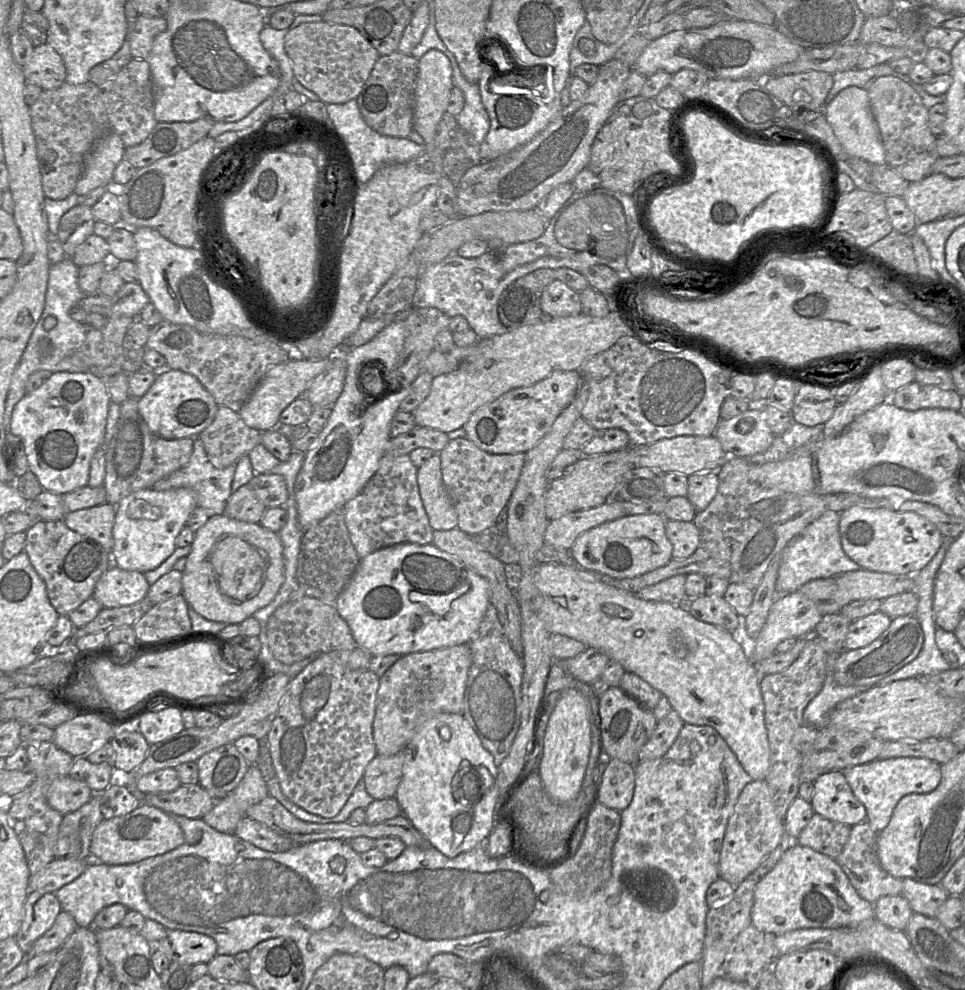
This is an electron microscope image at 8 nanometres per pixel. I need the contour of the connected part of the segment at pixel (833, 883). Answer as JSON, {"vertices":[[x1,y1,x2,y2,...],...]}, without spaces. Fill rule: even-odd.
{"vertices":[[789,839,785,842,787,846,779,861,769,872,759,878,755,886,751,920,758,931,764,934,781,935,797,929,856,927,875,918,874,903,863,899,856,892,835,859,810,847,790,842]]}

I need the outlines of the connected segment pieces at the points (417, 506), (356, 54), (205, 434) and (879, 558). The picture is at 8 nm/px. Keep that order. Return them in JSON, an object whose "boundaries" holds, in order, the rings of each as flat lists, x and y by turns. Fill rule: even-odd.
{"boundaries":[[[385,453,379,460,378,470,363,490,345,503,345,524,360,560,376,550,400,543,432,543,434,530,420,497,417,471,408,455]],[[304,22,285,37,285,52,291,59,294,78,318,95,325,104,342,104,356,99,380,57,377,50,352,26]],[[218,406,212,423,197,437,203,443,211,464,217,469,224,469,260,444,261,434,247,426,237,412]],[[859,505,840,513,839,533,844,552,862,569,890,574,919,572,931,561,944,540,932,522,914,512]]]}

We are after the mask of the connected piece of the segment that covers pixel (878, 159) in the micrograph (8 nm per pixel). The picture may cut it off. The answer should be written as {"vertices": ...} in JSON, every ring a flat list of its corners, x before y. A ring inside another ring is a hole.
{"vertices":[[850,86,840,91,827,106,826,118,848,157,857,157,872,165,886,164,880,131,865,89]]}

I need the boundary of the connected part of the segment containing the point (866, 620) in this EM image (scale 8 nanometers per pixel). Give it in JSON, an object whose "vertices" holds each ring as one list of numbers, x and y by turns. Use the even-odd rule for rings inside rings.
{"vertices":[[875,612,851,622,845,640,845,649,863,648,888,629,892,618,883,612]]}

